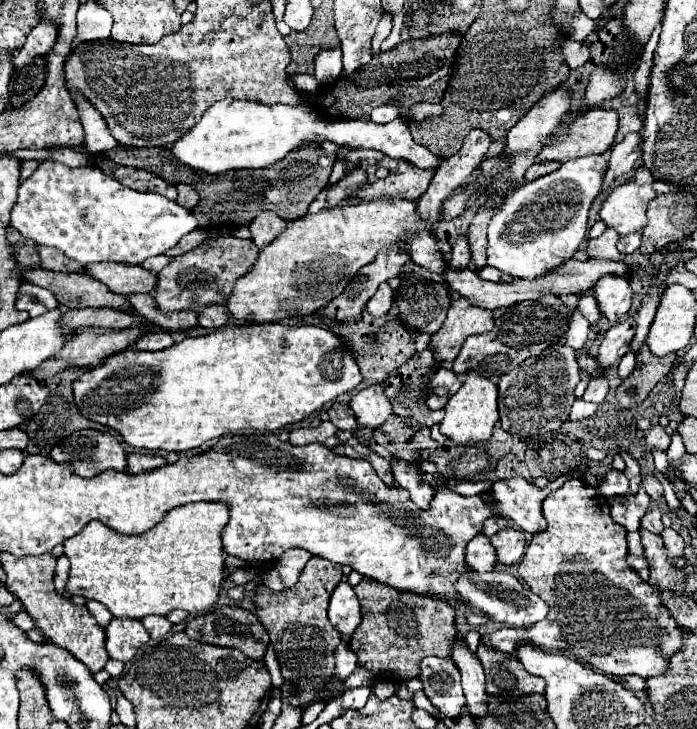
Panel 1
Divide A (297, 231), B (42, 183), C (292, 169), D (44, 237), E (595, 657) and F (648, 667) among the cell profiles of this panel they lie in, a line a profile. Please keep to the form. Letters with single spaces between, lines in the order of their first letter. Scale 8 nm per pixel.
A
B D
C
E F

